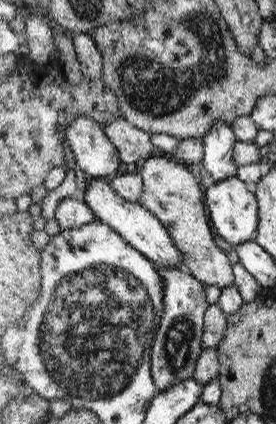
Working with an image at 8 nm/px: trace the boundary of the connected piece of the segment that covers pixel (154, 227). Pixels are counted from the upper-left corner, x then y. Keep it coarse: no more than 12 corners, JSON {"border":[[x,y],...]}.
{"border":[[101,178],[82,196],[158,266],[186,269],[168,227]]}

